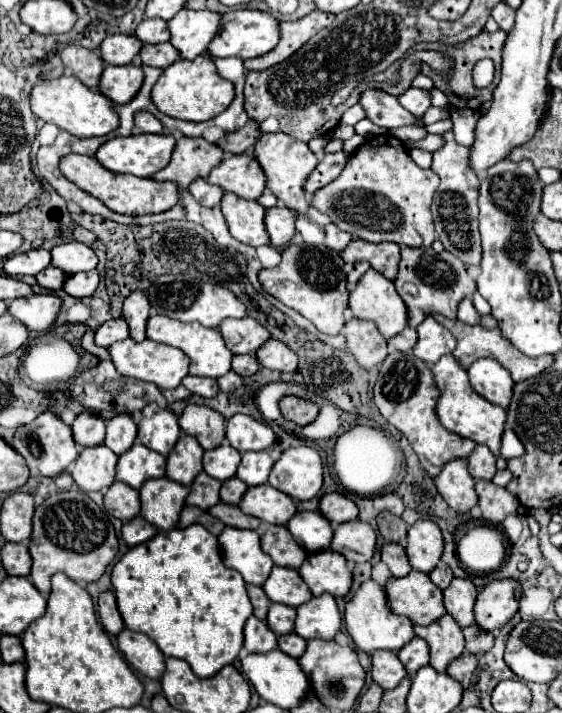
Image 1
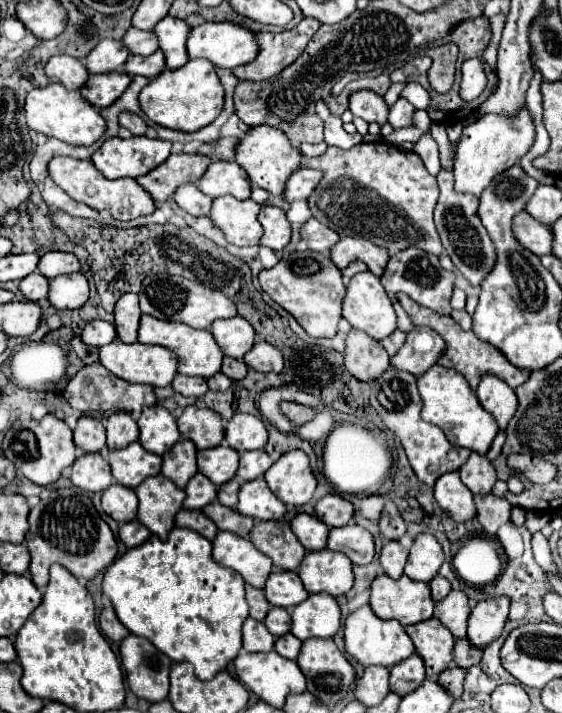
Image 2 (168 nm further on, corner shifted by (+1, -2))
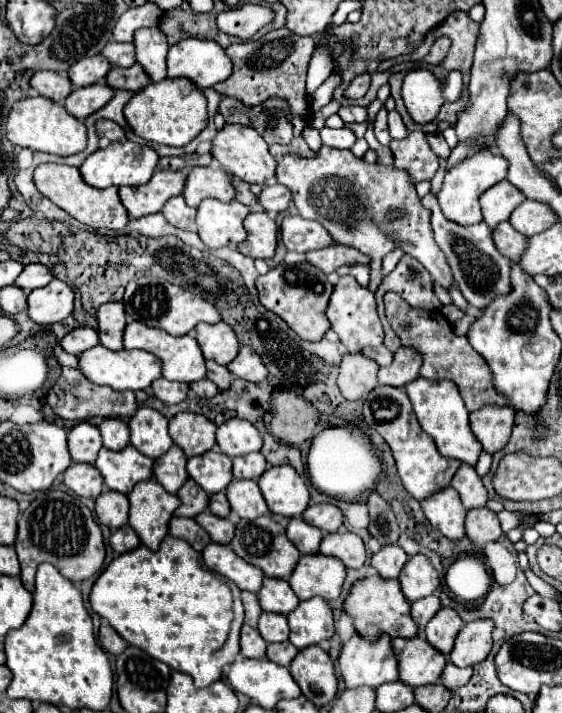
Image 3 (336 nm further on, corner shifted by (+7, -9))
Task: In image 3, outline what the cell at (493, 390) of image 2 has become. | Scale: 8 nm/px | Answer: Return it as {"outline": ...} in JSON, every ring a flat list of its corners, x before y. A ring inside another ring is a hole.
{"outline":[[483,405,481,409,471,413,471,429,475,437,481,441,483,449,489,453,495,453,507,445,513,421,515,409,507,405]]}

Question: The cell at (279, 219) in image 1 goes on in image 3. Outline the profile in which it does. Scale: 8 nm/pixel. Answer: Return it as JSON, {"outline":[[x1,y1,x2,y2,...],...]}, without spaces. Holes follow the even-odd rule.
{"outline":[[265,211,249,213,249,217,245,217,245,229,247,239,237,245,237,249,249,257,273,257,277,247,277,223]]}

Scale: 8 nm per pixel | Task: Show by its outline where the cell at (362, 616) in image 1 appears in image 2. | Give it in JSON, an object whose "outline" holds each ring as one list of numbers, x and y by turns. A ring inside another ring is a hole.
{"outline":[[363,606,361,610,353,612,345,620,345,652,353,656,361,666,385,666,393,668,397,662,415,654,415,646,411,638,407,638,405,628,395,620,381,620,371,612,371,606]]}

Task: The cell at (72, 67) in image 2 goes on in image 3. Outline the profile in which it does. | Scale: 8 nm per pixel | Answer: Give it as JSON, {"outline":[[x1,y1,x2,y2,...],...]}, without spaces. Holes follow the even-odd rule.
{"outline":[[37,71,29,83,43,97,49,97,57,103,61,103,73,91,69,77,65,73,55,73,55,71]]}

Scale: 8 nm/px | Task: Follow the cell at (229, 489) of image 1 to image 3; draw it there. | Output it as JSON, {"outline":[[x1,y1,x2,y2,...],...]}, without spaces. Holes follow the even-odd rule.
{"outline":[[221,491,221,493,215,493,215,495,211,495,211,501,209,501,209,511,213,513,213,515,217,515,217,517,227,517,229,515,229,501,227,501,227,497,225,497,225,493]]}

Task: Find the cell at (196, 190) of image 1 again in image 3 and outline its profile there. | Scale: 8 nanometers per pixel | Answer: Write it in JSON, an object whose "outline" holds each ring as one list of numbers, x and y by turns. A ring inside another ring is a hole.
{"outline":[[175,195,175,197,171,197,171,199,165,203,163,215,165,215,165,219,167,219,169,223,173,223,175,227,187,229,187,227,191,227,193,221,195,221,197,209,189,207,189,205,185,203,185,197,183,197,183,195]]}

